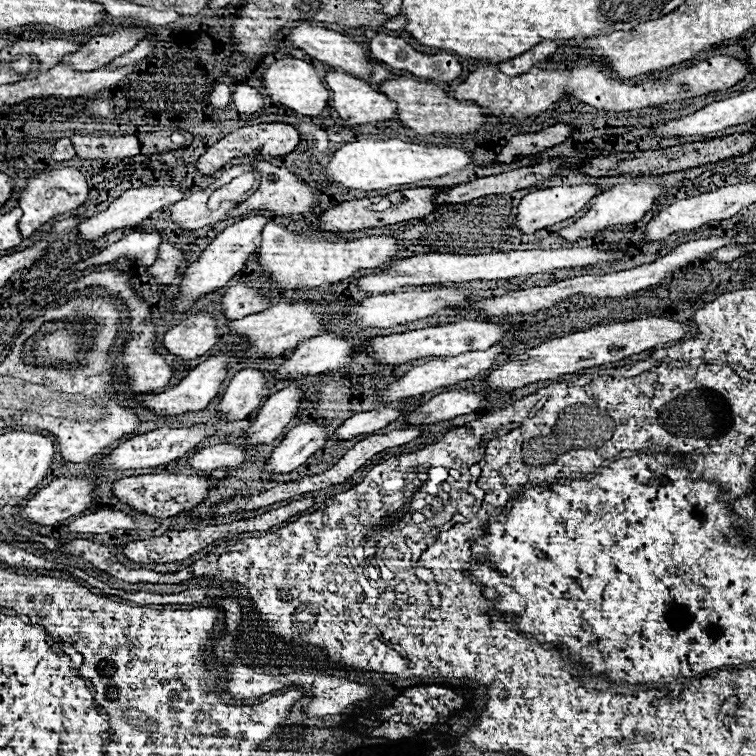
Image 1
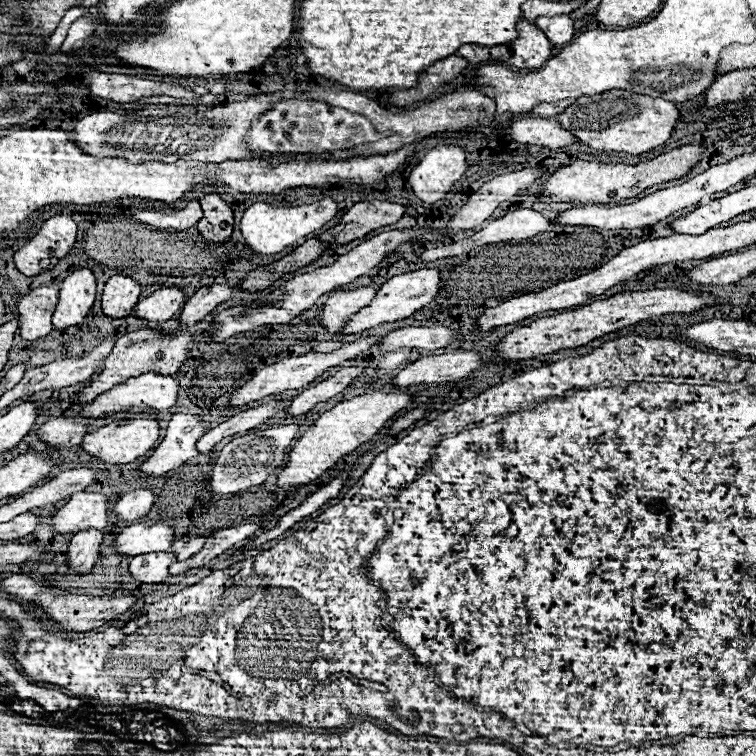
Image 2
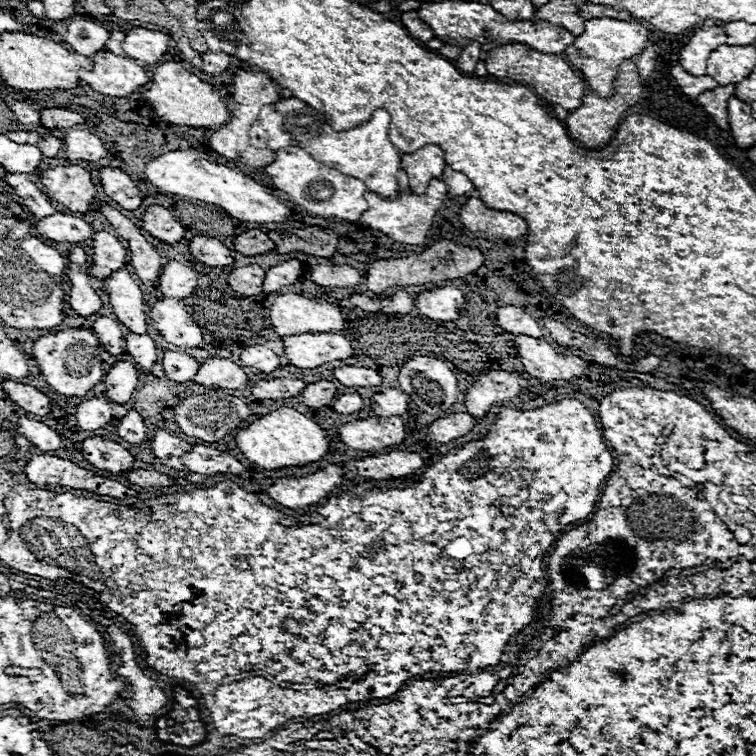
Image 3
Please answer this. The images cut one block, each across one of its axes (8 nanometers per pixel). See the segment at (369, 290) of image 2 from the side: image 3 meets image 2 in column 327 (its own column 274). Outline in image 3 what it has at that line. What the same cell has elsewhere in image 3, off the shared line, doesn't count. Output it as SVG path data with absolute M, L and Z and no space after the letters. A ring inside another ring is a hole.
M282 294L270 306L270 322L280 336L302 332L344 332L342 312L300 294Z

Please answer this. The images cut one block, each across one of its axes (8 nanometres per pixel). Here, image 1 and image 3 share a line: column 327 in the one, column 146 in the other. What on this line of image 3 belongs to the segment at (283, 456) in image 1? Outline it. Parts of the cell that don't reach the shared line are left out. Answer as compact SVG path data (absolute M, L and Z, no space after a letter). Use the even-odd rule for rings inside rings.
M130 410L118 424L118 436L122 436L130 444L142 444L144 440L148 440L146 424L136 410Z

